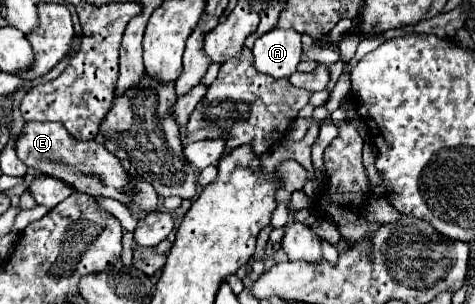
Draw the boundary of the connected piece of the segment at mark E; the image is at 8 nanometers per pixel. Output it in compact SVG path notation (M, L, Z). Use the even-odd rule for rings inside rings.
M27 122L16 139L16 153L28 168L62 179L64 183L72 185L76 191L82 191L86 195L112 197L122 203L130 203L130 197L122 191L122 187L128 183L128 173L122 169L120 159L108 153L100 143L92 139L76 141L60 122ZM88 179L94 179L94 183L88 183Z

